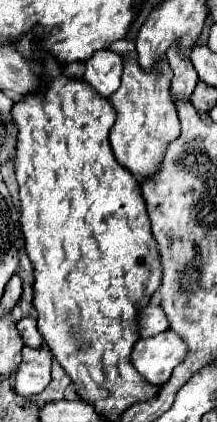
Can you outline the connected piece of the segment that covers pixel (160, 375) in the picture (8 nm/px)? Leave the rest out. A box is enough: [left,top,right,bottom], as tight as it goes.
[131,329,187,385]

